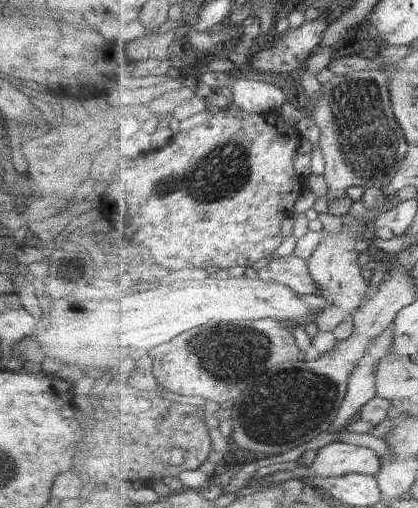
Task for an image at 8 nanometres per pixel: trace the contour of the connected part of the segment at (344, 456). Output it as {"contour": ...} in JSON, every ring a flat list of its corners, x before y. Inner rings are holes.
{"contour":[[331,442,321,447,310,465,300,467,298,474,304,477,337,477,347,474,376,475,381,458,371,448]]}

